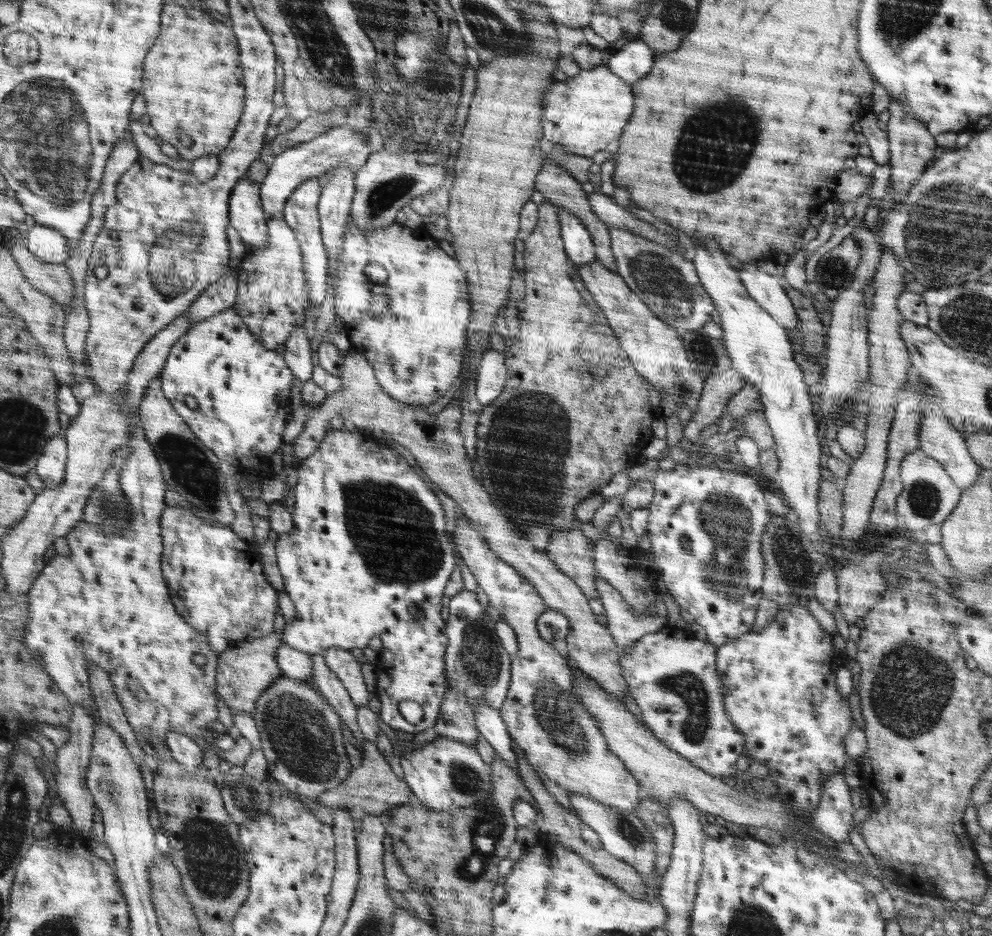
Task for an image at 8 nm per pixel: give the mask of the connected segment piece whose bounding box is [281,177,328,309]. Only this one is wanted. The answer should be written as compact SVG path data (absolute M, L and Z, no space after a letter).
M318 177L308 178L304 181L285 204L281 217L284 218L295 232L298 246L304 250L305 277L308 278L309 299L313 308L319 308L326 298L326 276L328 276L328 263L325 246L321 238L321 226L317 206L321 195Z

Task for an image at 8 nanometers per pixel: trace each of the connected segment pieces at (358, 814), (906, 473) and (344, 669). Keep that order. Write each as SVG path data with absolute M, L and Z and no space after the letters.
M364 740L365 753L362 763L355 765L354 770L338 788L322 793L317 799L326 806L349 812L353 818L361 818L374 815L383 817L383 812L394 806L404 805L413 801L413 792L404 779L394 774L390 765L373 742Z
M918 448L904 458L899 473L904 489L898 497L895 510L904 518L906 532L918 536L928 526L941 525L951 516L951 512L961 499L962 490L955 485L943 463Z
M340 648L326 650L323 658L326 666L342 681L352 702L358 707L366 707L370 694L366 690L366 684L364 684L362 672L360 672L360 664L356 662L356 658L348 650Z

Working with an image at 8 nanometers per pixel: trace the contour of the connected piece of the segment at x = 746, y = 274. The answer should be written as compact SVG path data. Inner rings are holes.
M743 263L740 274L748 294L777 322L798 334L799 317L795 306L792 306L792 299L788 298L787 291L779 283L780 277L770 275L752 263Z

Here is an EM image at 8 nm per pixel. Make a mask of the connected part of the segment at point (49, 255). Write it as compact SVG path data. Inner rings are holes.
M36 223L34 227L25 229L25 233L27 248L37 259L55 265L68 260L71 249L68 248L66 238L56 229Z

